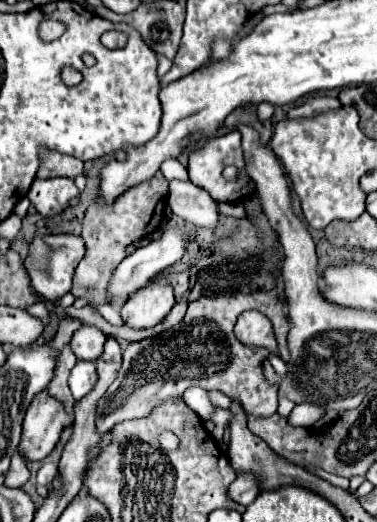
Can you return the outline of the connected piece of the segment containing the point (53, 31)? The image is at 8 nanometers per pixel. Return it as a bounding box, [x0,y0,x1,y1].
[38,19,66,42]

